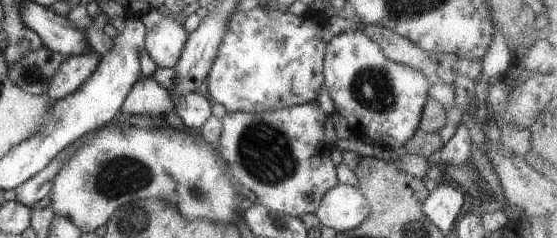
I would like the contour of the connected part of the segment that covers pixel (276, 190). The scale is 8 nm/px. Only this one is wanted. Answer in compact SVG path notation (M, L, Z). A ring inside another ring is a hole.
M313 101L257 114L229 111L222 118L219 155L229 163L248 202L292 217L315 213L323 195L340 184L330 159L332 146L325 139L327 117Z

